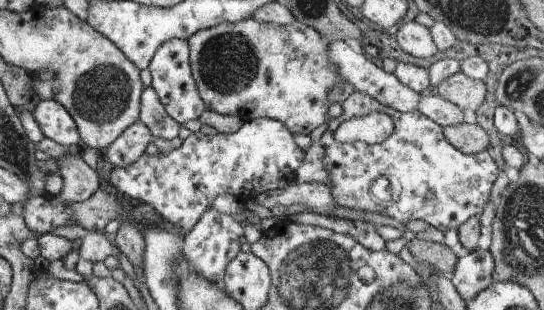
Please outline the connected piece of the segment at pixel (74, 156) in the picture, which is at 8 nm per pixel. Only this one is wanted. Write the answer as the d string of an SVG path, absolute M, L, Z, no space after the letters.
M69 148L57 162L64 182L64 189L59 195L63 204L85 202L101 189L103 183L96 169L91 169L83 161L79 150Z

